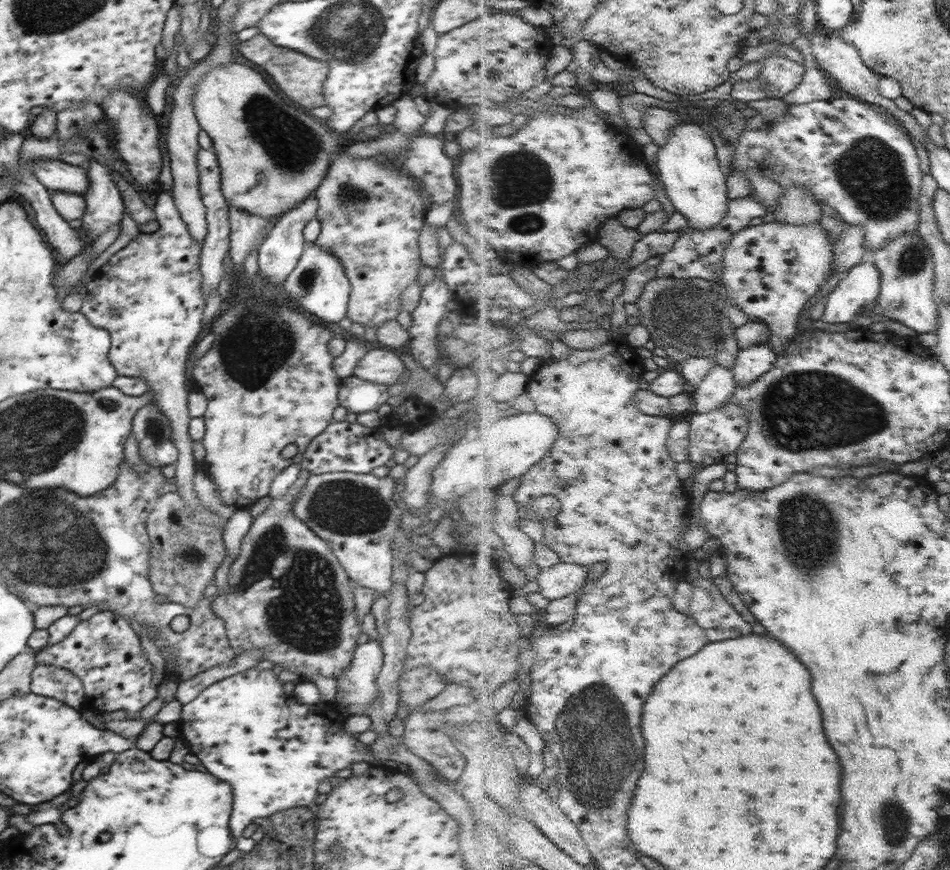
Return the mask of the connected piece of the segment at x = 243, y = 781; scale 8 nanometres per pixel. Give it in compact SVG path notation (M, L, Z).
M248 669L234 676L226 677L224 680L219 680L205 689L202 689L200 695L183 706L181 721L178 724L180 726L180 736L188 745L190 751L192 751L192 754L196 755L196 757L200 759L200 762L206 766L207 772L211 776L217 777L220 781L225 781L227 784L230 784L234 798L229 825L230 833L232 833L232 837L237 841L239 836L242 835L242 832L244 832L246 826L252 824L256 818L266 818L270 815L282 812L282 810L288 810L288 808L308 807L320 796L318 786L320 786L324 780L329 778L334 780L334 774L336 774L336 772L340 772L344 769L351 769L354 762L368 762L366 757L369 750L367 750L366 745L358 740L358 735L351 734L347 730L345 726L347 718L348 717L346 715L344 716L333 704L301 704L294 696L284 692L283 683L278 681L278 677L272 669Z

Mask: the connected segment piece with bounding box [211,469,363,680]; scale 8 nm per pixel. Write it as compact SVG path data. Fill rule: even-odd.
M302 469L299 472L297 480L295 480L288 492L282 497L272 498L272 503L266 508L266 511L262 512L262 515L253 518L248 532L246 532L244 538L242 538L240 554L238 554L229 568L227 582L218 591L218 596L213 600L211 608L216 616L224 620L228 642L236 655L250 649L262 649L262 660L269 660L274 664L281 664L286 670L290 670L296 674L306 674L306 676L321 674L322 676L332 677L337 680L338 675L342 675L342 671L346 671L346 667L350 665L355 648L358 646L358 637L363 632L363 629L359 624L358 616L355 612L352 581L349 579L344 568L342 568L340 561L334 556L330 544L328 544L326 540L322 540L322 537L316 536L316 532L312 532L302 520L293 514L293 505L296 498L298 498L298 491L302 489L310 475L310 471Z

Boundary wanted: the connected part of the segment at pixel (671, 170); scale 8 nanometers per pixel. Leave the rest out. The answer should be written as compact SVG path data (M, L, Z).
M701 122L680 124L674 128L670 142L660 148L658 168L678 212L688 219L693 229L708 231L719 226L731 208L728 177L718 156L718 147Z

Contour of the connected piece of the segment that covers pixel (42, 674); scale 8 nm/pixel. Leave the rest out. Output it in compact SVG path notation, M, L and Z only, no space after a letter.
M36 664L32 670L30 690L32 693L62 701L70 708L85 707L85 690L78 676L66 668Z

